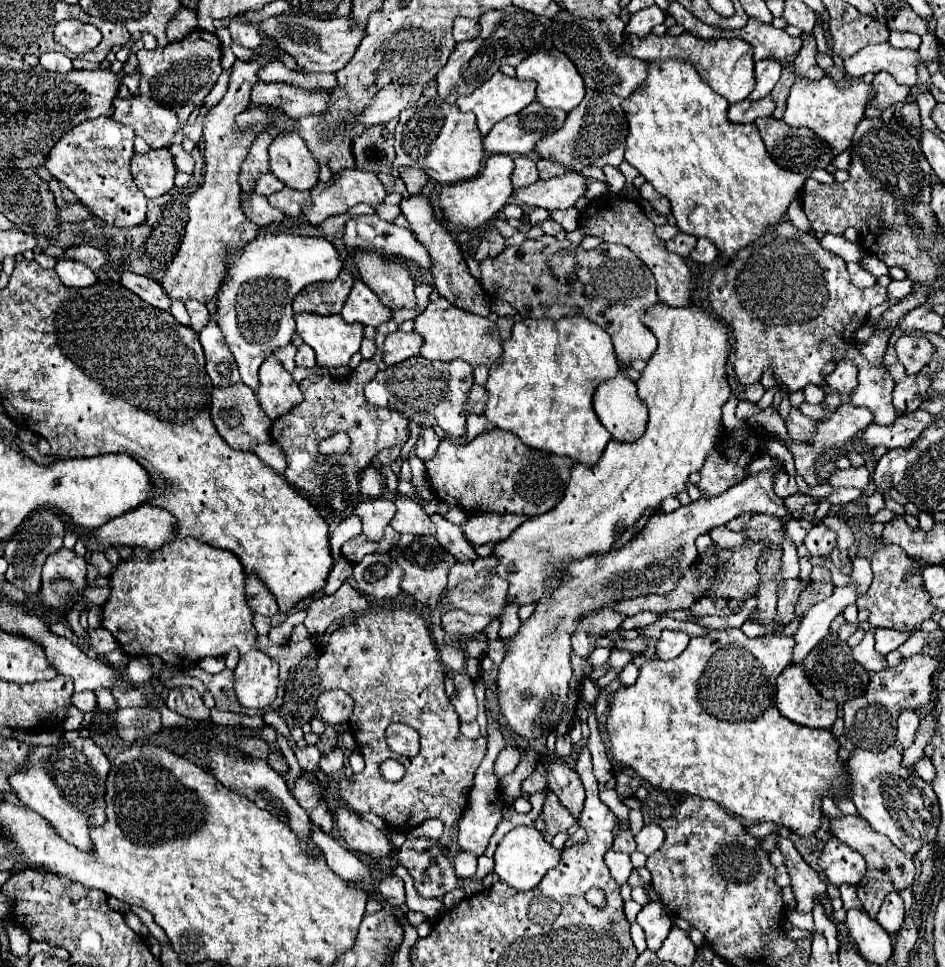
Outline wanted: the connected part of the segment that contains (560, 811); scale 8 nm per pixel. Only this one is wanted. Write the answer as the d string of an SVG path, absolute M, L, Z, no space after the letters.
M546 789L546 797L544 797L544 807L542 807L542 819L546 823L546 833L550 835L556 835L556 831L564 831L564 823L566 823L566 829L570 827L570 813L564 809L564 807L558 807L558 801L556 801L556 795Z

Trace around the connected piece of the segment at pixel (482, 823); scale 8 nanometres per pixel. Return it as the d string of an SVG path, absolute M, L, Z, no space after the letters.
M486 711L486 715L488 715L488 751L486 751L486 757L484 757L482 765L476 769L476 779L474 779L474 787L470 791L470 797L468 797L468 805L466 805L464 813L458 819L458 845L464 851L470 851L474 855L482 855L486 851L488 841L496 831L496 825L502 819L502 807L504 807L504 799L502 799L500 789L498 789L500 779L494 773L494 761L496 761L498 753L504 749L506 741L504 741L504 737L500 733L498 723L492 719L490 711Z

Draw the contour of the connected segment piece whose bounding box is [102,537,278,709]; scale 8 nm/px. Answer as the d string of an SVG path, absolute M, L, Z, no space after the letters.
M190 537L174 539L158 551L136 547L132 557L120 561L110 573L110 597L102 605L102 627L116 637L126 655L160 657L166 665L172 665L176 669L194 667L208 655L226 655L232 647L238 647L240 663L234 673L236 697L242 707L264 709L276 699L278 663L256 649L256 629L252 625L254 613L246 603L244 579L244 567L234 553L208 547L202 541Z

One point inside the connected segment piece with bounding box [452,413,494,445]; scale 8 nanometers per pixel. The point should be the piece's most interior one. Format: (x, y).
(476, 424)

